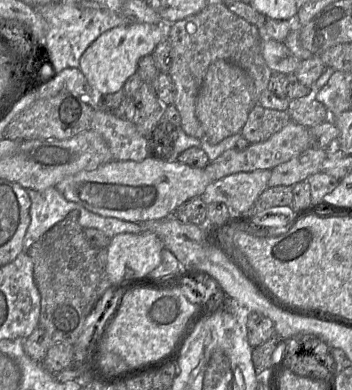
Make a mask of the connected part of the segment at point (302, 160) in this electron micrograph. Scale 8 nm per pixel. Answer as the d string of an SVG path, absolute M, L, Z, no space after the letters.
M309 147L298 156L271 169L269 187L293 186L306 181L309 176L321 171L326 156L326 148Z

